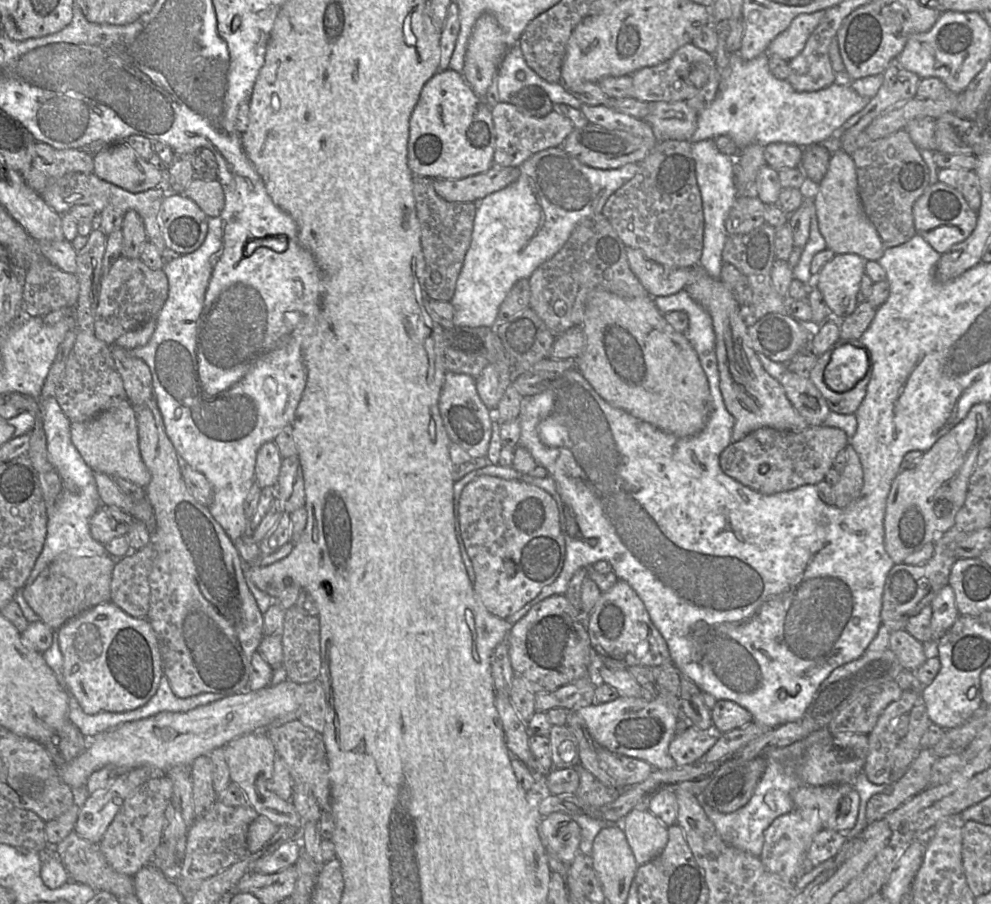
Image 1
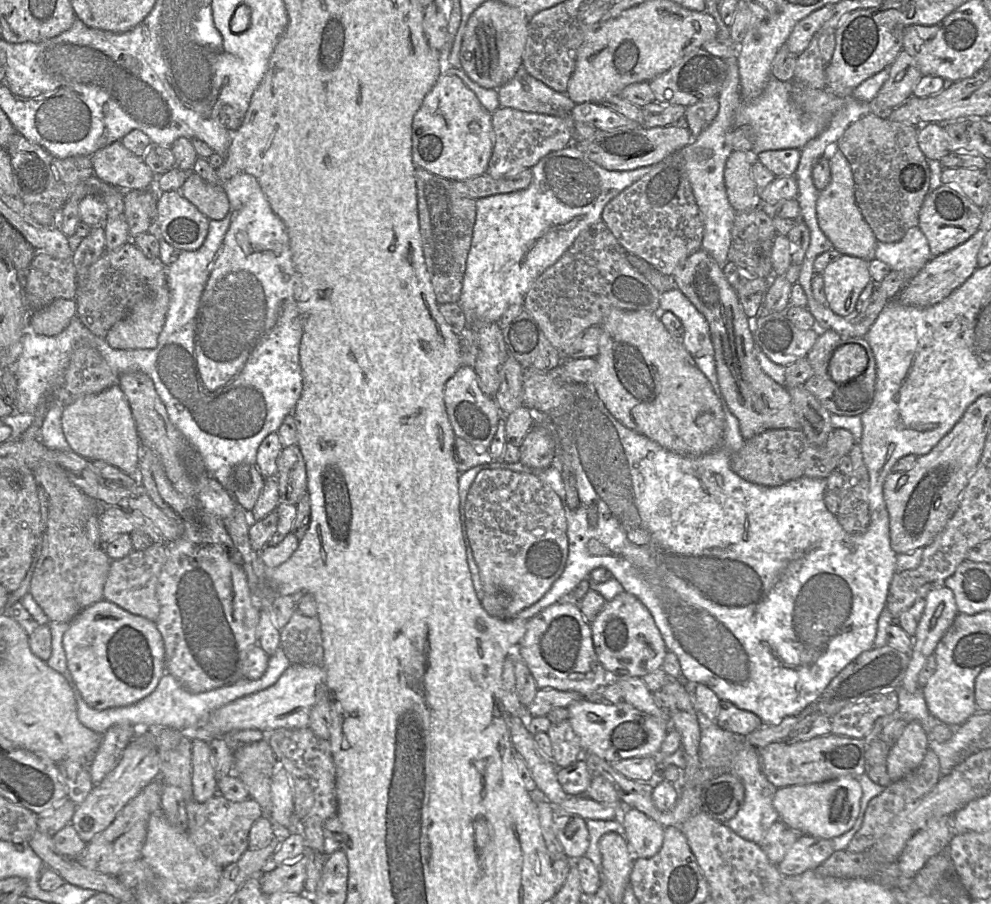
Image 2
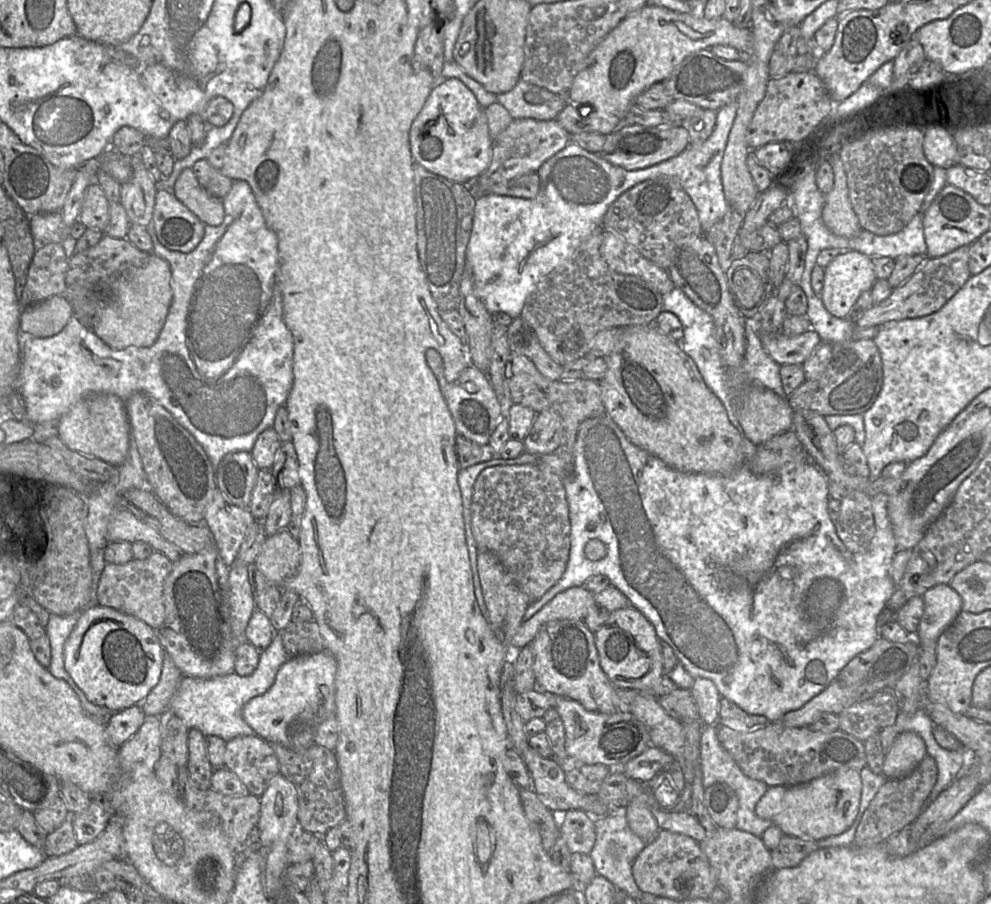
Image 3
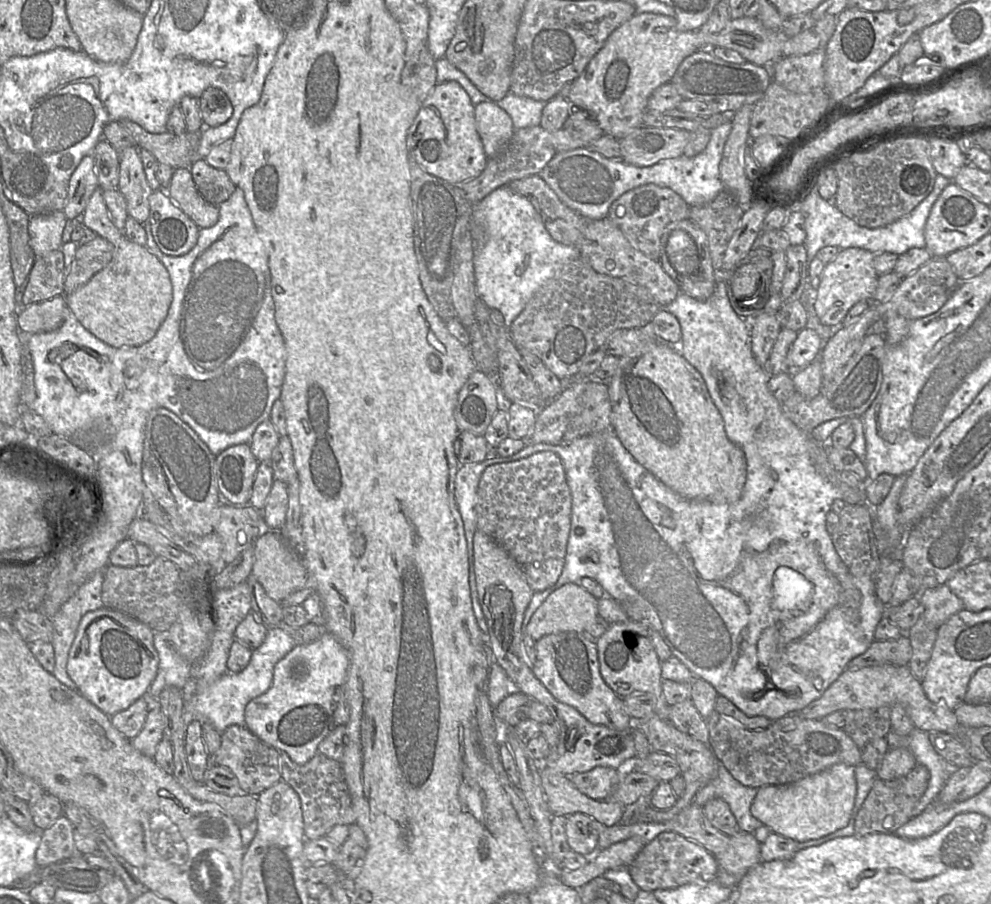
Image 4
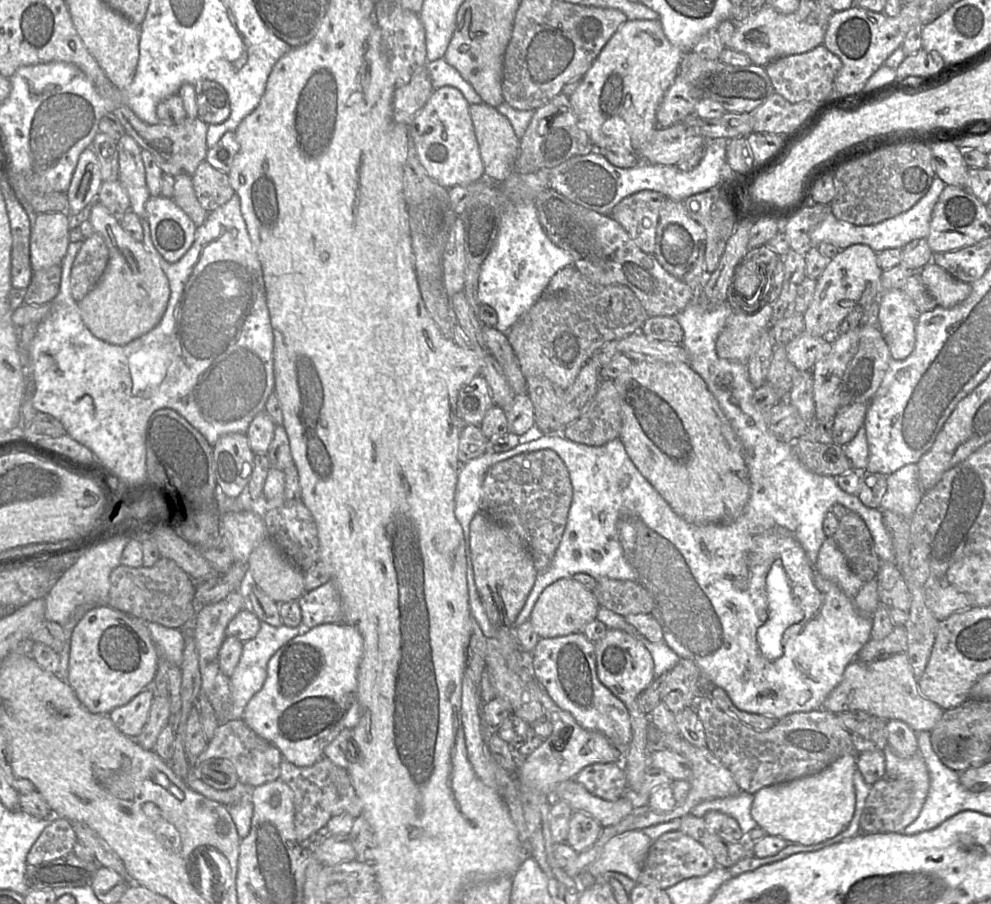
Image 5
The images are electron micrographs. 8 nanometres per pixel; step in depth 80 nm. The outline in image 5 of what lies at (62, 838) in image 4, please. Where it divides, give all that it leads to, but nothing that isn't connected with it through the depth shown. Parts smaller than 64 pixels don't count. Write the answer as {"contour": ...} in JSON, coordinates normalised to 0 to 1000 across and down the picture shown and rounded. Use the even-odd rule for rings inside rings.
{"contour":[[[53,903],[29,940],[26,948],[27,957],[39,957],[68,947],[74,942],[77,931],[78,926],[72,909],[66,905]]]}

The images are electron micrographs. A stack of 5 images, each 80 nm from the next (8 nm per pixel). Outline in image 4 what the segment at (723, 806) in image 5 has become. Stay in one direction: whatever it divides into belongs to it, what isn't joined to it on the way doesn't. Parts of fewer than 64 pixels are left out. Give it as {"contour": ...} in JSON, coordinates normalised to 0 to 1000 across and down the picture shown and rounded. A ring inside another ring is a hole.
{"contour":[[[726,844],[724,860],[703,876],[700,888],[709,893],[717,884],[731,885],[736,890],[749,920],[759,923],[770,914],[769,909],[758,900],[758,890],[764,876],[765,872],[748,867],[730,845]]]}

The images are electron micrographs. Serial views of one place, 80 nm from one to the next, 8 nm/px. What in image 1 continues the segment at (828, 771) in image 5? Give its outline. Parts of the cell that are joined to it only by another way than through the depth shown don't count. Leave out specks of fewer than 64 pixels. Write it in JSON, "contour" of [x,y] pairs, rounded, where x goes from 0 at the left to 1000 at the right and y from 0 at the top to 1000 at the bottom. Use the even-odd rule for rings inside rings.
{"contour":[[[809,867],[798,878],[801,894],[823,894],[830,917],[856,920],[864,910],[868,882],[862,867]]]}

